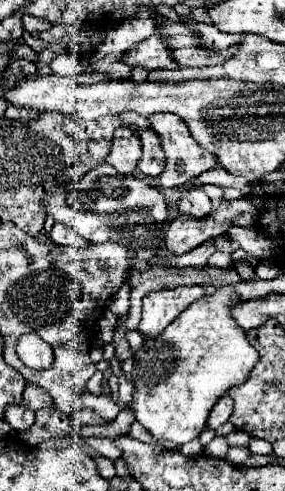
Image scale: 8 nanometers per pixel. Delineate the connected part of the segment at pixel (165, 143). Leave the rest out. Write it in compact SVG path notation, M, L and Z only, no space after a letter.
M162 113L162 115L152 115L150 117L150 127L160 135L162 139L162 149L166 153L166 169L164 173L158 177L160 187L168 189L168 187L178 187L182 183L186 183L190 177L196 177L212 167L216 167L218 157L212 155L210 151L206 151L200 143L196 143L196 139L190 135L190 131L186 129L186 123L174 115L174 113Z

